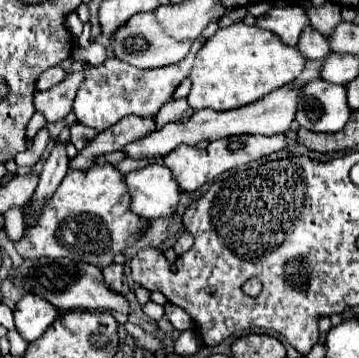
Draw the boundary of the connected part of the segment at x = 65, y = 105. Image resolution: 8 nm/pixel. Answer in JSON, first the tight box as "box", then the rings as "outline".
{"box":[33,71,83,123],"outline":[[[73,71],[55,87],[47,91],[35,91],[33,97],[35,109],[47,119],[47,123],[61,121],[73,109],[73,99],[81,83],[83,83],[83,71]]]}

